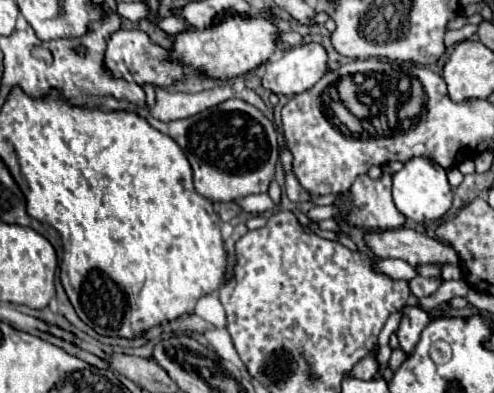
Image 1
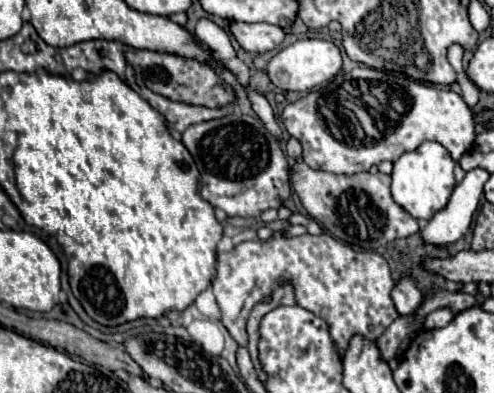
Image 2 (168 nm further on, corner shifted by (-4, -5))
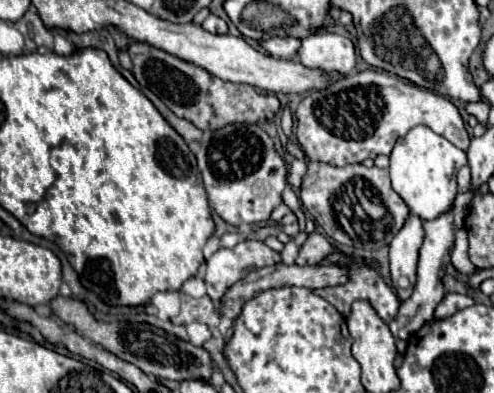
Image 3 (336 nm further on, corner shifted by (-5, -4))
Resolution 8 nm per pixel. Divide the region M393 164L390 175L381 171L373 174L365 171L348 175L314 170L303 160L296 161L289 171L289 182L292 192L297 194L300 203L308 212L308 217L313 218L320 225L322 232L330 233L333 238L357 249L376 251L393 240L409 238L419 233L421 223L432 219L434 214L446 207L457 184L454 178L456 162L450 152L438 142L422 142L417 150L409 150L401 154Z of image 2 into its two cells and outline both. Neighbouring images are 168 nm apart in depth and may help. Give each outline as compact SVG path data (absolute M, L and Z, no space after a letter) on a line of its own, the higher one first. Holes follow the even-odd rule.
M434 141L422 142L417 150L401 154L393 164L390 174L392 198L415 220L421 223L427 222L446 207L457 184L454 178L456 162L442 144Z
M302 160L296 161L289 175L292 192L297 194L308 217L320 225L322 232L330 233L340 242L360 250L376 251L393 240L409 238L420 231L421 222L393 200L389 174L381 171L331 174L314 170Z

